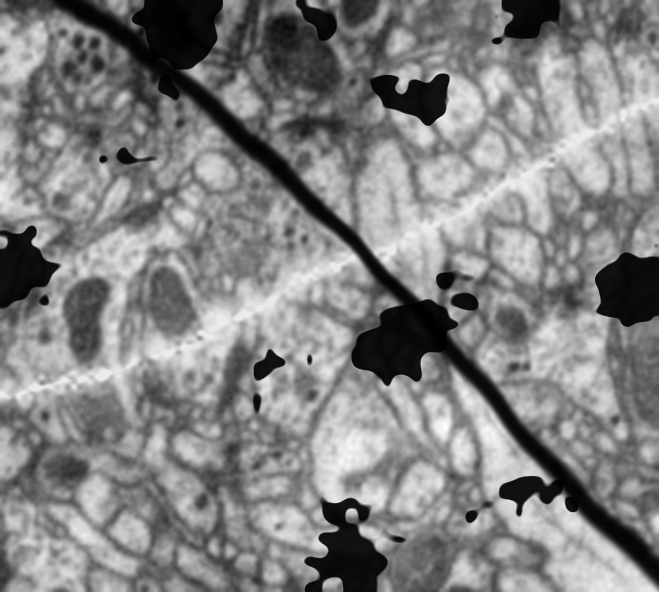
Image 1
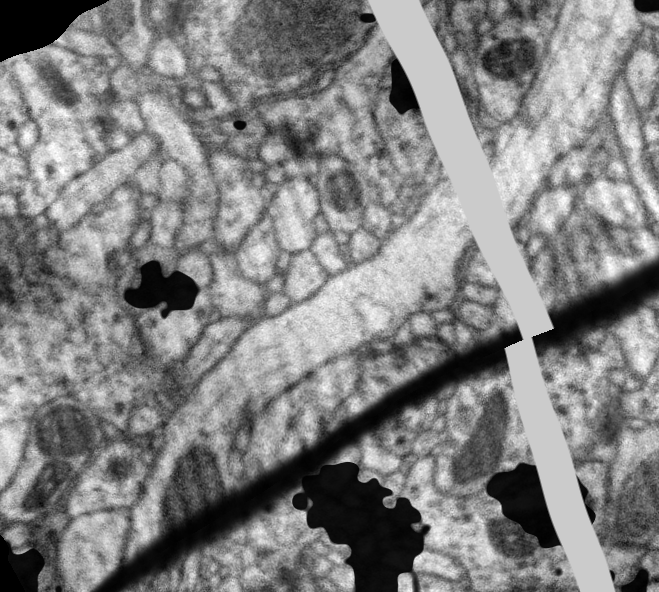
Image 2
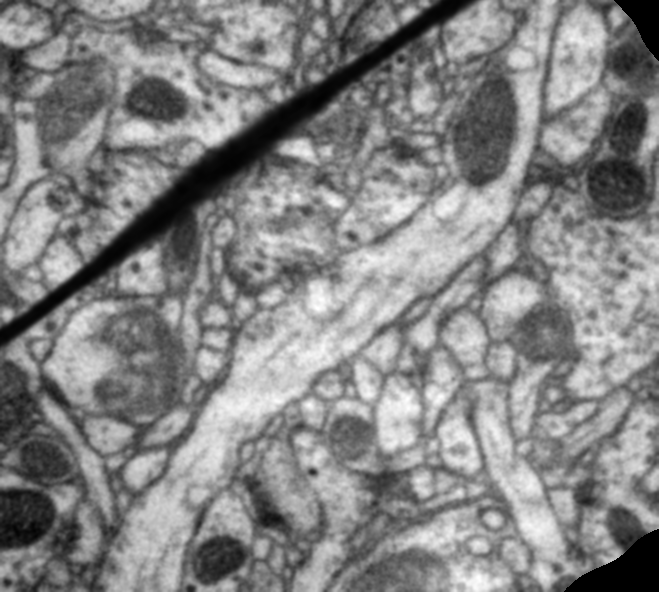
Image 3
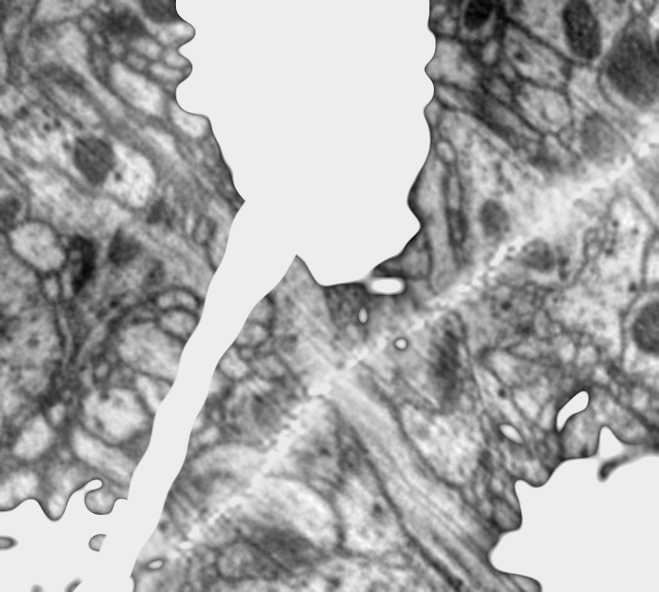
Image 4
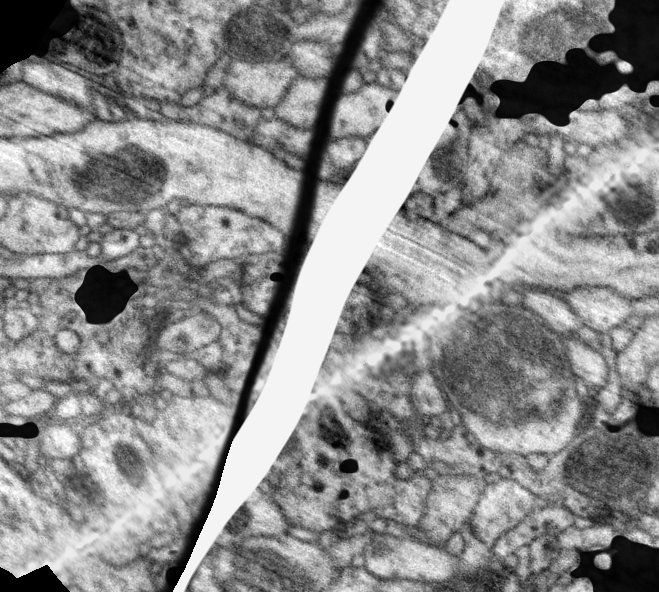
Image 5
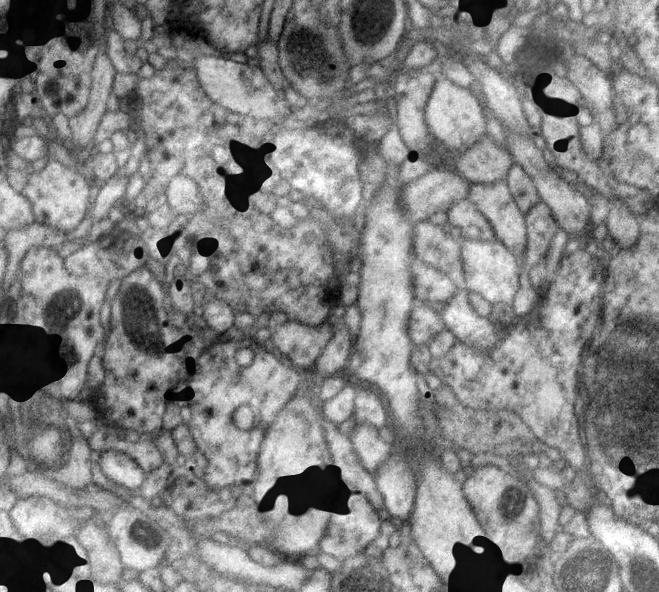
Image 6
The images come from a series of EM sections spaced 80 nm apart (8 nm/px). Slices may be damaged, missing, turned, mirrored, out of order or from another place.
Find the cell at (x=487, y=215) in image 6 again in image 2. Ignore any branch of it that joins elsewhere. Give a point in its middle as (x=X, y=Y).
(x=242, y=200)

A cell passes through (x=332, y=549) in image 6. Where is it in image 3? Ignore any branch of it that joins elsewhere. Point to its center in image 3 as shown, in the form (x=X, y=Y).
(x=108, y=435)

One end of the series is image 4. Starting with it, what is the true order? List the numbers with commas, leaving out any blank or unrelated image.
4, 5, 3, 2, 1, 6

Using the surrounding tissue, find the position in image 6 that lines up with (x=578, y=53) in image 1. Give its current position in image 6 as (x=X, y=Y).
(x=583, y=83)

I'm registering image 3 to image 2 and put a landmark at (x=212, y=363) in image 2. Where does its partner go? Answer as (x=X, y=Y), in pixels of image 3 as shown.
(x=474, y=255)

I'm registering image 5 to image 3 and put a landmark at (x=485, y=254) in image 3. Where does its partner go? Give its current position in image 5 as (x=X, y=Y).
(x=219, y=128)

